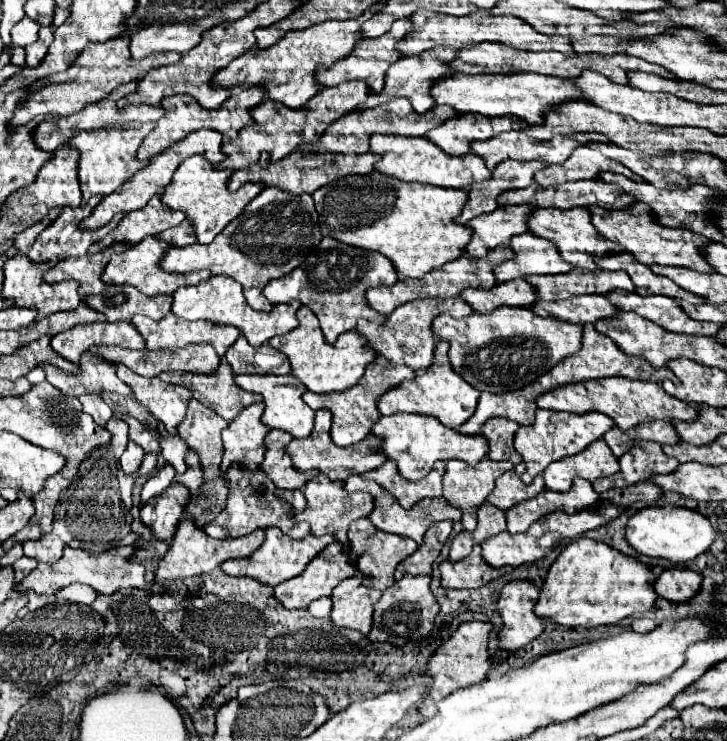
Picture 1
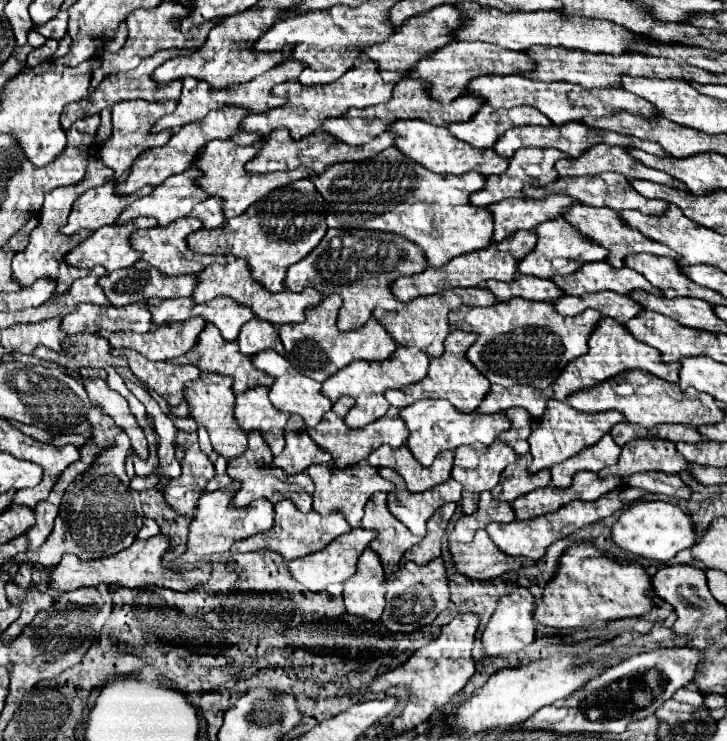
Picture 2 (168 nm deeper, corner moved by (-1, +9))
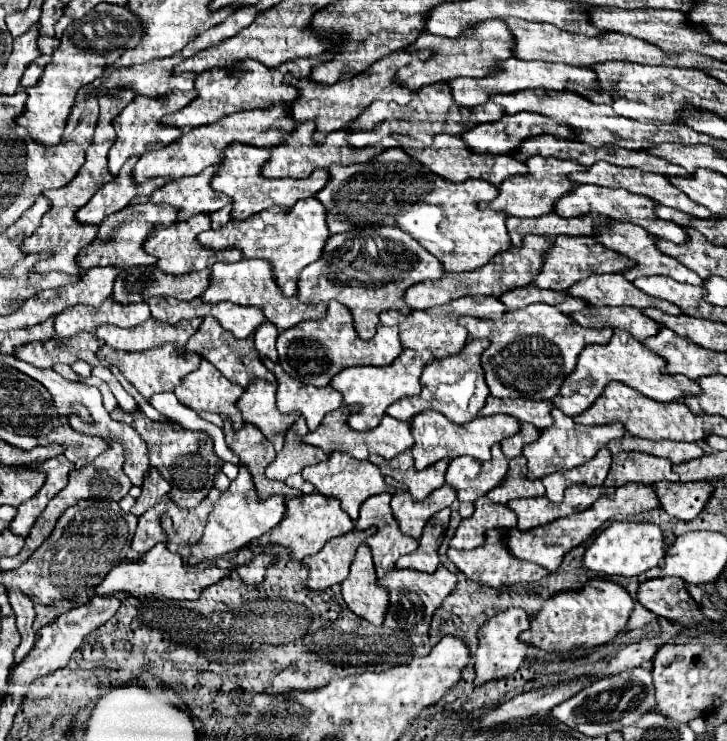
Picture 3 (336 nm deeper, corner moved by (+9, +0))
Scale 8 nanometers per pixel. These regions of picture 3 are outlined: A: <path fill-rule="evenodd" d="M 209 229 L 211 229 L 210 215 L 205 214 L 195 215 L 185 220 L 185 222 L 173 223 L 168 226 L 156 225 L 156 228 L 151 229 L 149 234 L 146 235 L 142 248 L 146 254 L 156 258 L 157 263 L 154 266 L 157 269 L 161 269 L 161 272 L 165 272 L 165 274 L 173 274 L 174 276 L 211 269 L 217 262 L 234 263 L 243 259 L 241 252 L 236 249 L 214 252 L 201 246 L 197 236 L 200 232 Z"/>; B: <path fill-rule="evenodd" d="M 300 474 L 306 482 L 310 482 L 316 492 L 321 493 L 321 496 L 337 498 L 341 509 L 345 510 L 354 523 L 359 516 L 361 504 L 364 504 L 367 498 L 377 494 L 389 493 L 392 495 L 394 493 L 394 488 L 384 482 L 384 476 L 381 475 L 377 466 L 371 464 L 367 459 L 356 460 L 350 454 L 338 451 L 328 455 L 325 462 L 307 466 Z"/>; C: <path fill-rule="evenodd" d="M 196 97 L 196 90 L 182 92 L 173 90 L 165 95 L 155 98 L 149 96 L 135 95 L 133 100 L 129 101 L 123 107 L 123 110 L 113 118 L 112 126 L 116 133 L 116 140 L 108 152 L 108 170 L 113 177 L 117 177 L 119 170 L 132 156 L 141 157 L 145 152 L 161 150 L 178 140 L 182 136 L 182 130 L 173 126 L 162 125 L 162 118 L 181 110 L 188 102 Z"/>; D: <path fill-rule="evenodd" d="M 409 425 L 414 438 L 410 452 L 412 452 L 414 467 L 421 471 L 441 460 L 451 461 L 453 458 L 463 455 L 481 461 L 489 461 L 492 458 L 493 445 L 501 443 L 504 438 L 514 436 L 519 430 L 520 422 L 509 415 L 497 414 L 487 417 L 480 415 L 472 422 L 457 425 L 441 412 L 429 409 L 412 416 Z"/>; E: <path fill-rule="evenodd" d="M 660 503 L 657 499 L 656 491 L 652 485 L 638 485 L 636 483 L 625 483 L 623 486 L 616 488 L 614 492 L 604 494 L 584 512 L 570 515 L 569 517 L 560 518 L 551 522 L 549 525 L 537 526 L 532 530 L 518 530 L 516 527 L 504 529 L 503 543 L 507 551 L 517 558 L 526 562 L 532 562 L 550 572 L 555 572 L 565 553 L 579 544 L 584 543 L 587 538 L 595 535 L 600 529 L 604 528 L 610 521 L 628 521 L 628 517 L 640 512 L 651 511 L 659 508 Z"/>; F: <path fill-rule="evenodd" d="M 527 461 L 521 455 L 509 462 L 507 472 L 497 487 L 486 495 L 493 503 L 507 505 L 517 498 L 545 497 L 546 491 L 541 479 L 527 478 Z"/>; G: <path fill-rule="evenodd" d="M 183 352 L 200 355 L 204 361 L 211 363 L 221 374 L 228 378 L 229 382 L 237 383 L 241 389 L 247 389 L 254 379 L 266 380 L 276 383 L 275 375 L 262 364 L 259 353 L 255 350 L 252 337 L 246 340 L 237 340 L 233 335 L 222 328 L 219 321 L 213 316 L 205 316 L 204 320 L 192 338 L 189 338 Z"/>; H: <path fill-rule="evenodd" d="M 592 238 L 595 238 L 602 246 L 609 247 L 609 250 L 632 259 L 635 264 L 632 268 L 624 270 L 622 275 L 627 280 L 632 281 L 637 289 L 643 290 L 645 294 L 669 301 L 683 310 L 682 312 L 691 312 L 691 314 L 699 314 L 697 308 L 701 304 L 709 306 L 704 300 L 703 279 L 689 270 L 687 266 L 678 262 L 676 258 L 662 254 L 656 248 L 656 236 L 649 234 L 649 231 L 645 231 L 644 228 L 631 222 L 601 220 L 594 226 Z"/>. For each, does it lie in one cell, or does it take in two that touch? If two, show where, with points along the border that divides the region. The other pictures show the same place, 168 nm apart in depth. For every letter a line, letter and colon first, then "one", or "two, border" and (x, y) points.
A: one
B: one
C: one
D: one
E: one
F: one
G: one
H: two, border (632, 281), (640, 275), (659, 273), (673, 277), (681, 282), (701, 285)

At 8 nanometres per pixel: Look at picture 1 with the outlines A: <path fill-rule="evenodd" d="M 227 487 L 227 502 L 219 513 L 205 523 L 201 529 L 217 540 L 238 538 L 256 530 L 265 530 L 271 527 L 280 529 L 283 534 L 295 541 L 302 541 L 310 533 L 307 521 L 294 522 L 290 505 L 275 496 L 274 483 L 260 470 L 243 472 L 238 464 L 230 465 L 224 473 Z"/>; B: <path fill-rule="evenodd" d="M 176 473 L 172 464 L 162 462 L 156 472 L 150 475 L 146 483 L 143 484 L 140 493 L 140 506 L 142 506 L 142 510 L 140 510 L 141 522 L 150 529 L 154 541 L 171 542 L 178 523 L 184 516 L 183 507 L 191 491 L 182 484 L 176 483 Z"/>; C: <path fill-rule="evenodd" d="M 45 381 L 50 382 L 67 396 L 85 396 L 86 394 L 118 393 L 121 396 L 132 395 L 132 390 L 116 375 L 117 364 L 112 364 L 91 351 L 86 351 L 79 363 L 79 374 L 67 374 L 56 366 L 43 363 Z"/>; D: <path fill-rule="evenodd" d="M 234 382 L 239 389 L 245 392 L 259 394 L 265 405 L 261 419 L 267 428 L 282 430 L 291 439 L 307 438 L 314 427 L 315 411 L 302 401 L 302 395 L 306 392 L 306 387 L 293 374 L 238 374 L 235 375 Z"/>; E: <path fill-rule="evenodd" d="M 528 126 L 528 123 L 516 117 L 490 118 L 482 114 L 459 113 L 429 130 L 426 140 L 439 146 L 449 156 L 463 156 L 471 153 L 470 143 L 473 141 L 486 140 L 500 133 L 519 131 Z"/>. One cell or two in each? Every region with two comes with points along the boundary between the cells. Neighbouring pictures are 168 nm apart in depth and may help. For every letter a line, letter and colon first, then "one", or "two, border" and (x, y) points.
A: one
B: two, border (176, 483), (169, 485), (159, 495), (152, 497), (143, 507)
C: one
D: one
E: one

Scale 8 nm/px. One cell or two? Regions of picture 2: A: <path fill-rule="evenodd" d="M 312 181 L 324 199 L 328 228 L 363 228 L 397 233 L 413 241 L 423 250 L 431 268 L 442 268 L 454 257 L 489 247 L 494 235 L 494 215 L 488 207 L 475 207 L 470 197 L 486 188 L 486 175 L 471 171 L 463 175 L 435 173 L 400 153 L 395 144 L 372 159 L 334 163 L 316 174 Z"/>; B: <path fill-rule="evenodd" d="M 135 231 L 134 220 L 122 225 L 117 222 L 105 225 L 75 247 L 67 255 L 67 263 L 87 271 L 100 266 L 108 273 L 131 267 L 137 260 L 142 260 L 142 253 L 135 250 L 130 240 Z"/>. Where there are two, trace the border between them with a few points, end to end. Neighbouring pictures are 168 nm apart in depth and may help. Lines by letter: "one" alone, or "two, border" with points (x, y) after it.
A: one
B: one

